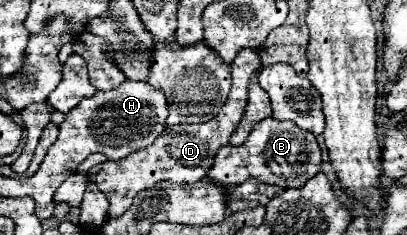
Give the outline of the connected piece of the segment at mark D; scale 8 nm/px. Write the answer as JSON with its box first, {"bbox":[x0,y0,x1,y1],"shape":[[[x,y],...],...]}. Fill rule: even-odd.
{"bbox":[88,50,262,218],"shape":[[[242,50],[236,56],[236,62],[230,64],[230,68],[232,68],[234,84],[230,88],[226,104],[222,106],[218,116],[214,116],[210,122],[186,124],[186,130],[180,130],[180,132],[166,130],[148,148],[138,150],[122,160],[106,160],[106,162],[100,162],[94,168],[90,168],[88,180],[94,182],[98,186],[98,190],[104,192],[104,196],[110,200],[110,210],[108,210],[110,218],[124,214],[128,210],[128,206],[132,204],[132,198],[140,190],[152,188],[160,180],[170,180],[170,182],[178,182],[178,184],[180,182],[192,184],[192,182],[198,182],[208,176],[208,170],[214,164],[214,156],[216,156],[218,148],[222,148],[230,142],[232,132],[236,130],[236,126],[240,124],[240,118],[244,116],[246,104],[248,104],[246,96],[248,96],[250,80],[262,68],[260,56],[256,54],[256,50]]]}

